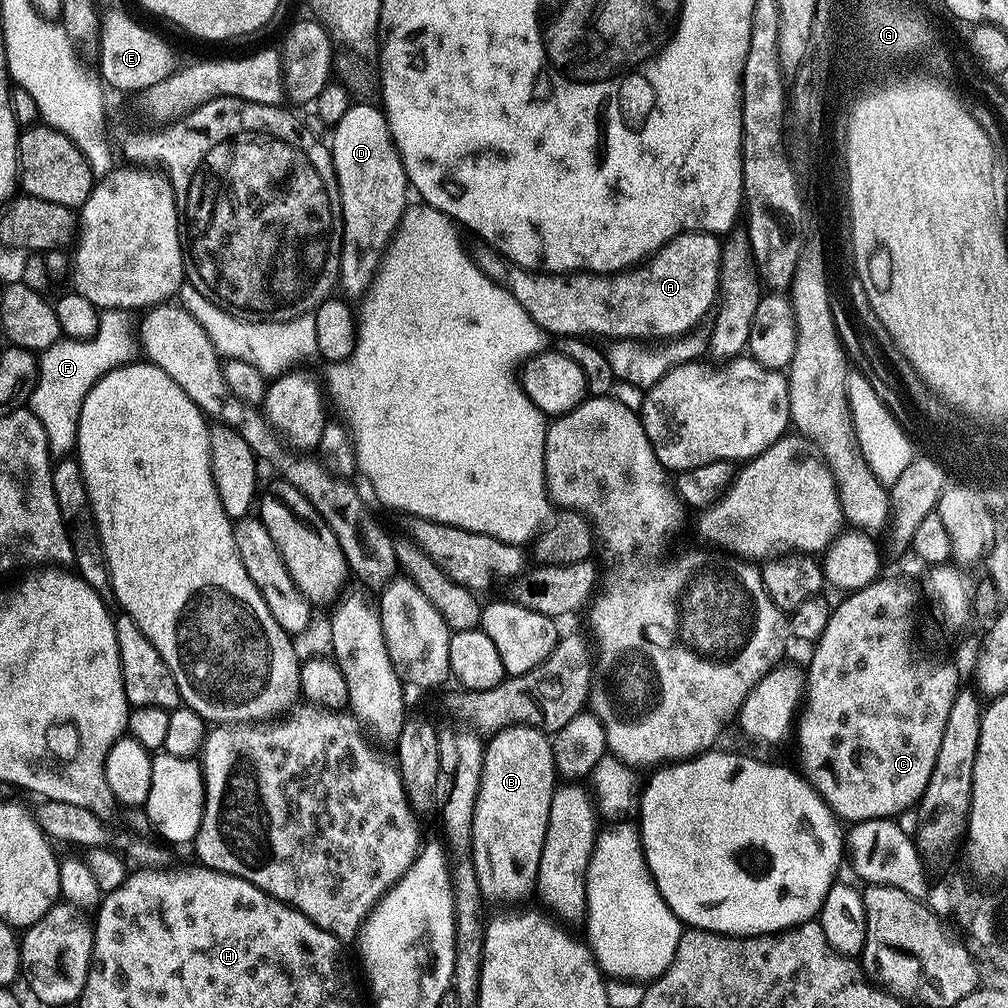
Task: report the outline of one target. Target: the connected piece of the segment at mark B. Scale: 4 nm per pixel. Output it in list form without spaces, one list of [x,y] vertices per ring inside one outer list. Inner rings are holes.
[[[519,724],[513,728],[504,728],[487,741],[482,782],[474,806],[472,861],[478,874],[480,893],[489,901],[505,900],[508,904],[516,904],[528,895],[533,895],[538,878],[538,866],[542,862],[546,830],[550,822],[550,802],[557,787],[558,777],[554,766],[552,742],[540,729]]]

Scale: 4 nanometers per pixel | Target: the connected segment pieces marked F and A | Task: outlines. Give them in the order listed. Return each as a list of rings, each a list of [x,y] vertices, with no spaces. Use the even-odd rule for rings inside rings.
[[[107,308],[100,314],[99,330],[91,340],[61,337],[44,349],[38,358],[37,386],[29,396],[28,408],[46,430],[49,455],[60,460],[75,451],[77,426],[86,394],[105,374],[133,363],[140,352],[133,313],[127,309]],[[136,334],[136,336],[135,336]]]
[[[689,230],[672,237],[639,266],[611,275],[603,272],[541,272],[510,266],[509,261],[487,244],[477,243],[470,255],[491,280],[503,284],[508,293],[553,337],[585,337],[594,332],[611,338],[679,338],[697,327],[700,318],[718,300],[722,240],[711,232]]]

